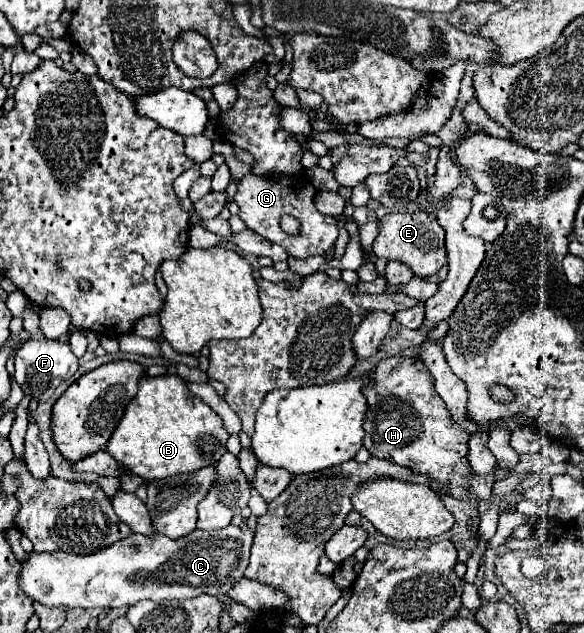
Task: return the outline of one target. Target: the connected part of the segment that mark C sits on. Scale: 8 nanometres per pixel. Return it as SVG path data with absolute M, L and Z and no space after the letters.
M228 525L218 531L202 531L194 529L190 535L184 535L182 539L170 539L166 535L138 535L132 533L126 539L120 539L118 543L92 553L92 555L72 555L72 553L36 553L32 551L22 563L18 573L18 585L22 591L46 605L46 607L98 607L98 609L112 609L112 607L130 607L142 599L152 599L156 603L168 601L168 599L190 599L202 593L218 595L222 591L228 591L244 573L248 559L250 559L250 547L252 547L254 533L250 529L242 531L240 527Z

